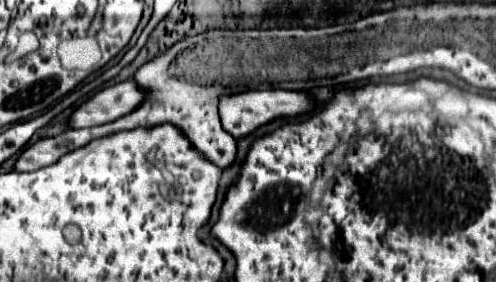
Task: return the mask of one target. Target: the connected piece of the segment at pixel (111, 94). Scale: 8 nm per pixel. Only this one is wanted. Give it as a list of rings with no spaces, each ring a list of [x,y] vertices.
[[[124,81],[112,87],[106,87],[92,95],[88,101],[84,101],[70,117],[68,117],[68,129],[84,129],[94,125],[110,123],[138,107],[142,101],[142,93],[136,89],[134,83]]]

